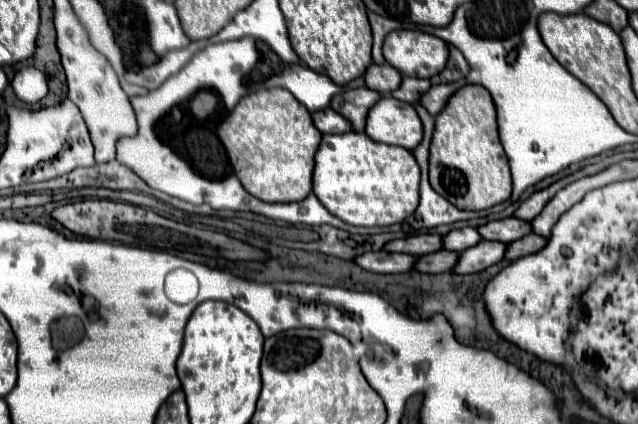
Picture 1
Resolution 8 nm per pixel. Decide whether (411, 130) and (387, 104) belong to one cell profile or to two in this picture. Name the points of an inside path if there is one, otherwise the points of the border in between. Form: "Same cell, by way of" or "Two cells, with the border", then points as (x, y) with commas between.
Same cell, by way of (398, 117)

